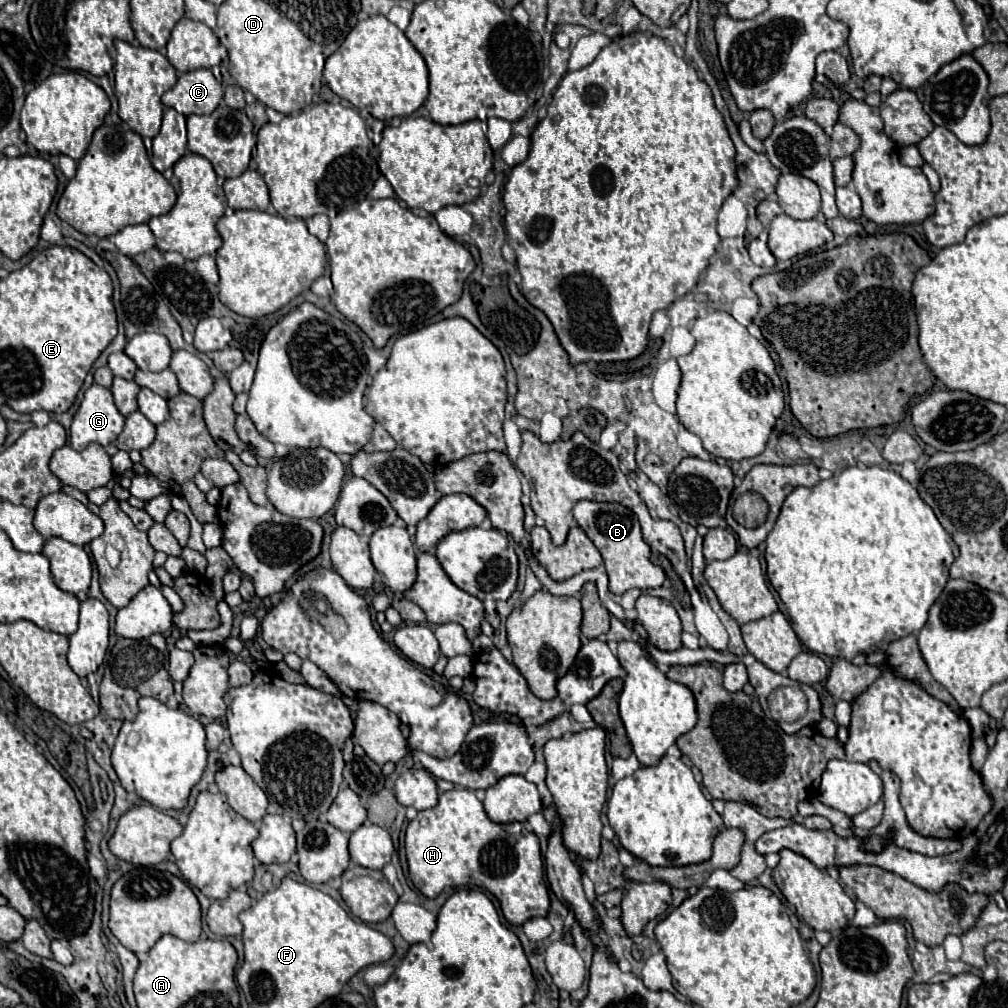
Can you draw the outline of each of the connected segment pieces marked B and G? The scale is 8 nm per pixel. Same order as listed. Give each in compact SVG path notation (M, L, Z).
M578 501L574 505L574 519L596 545L604 559L604 567L610 579L610 593L624 595L628 589L656 589L664 583L666 575L662 567L650 561L650 547L642 539L640 523L636 515L618 505L618 503L596 503L596 501Z
M92 385L86 389L80 409L76 411L70 425L70 445L82 451L88 443L100 443L106 447L114 443L124 427L124 417L114 407L110 389Z

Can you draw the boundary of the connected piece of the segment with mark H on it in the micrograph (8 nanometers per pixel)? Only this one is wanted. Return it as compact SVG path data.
M454 787L442 793L432 809L418 811L418 817L410 821L406 829L406 857L410 881L424 897L434 899L444 887L476 885L488 889L500 901L500 909L510 925L522 925L526 919L546 917L548 913L550 897L544 883L544 867L538 837L526 831L526 827L518 821L504 825L492 823L482 807L482 801L470 789Z

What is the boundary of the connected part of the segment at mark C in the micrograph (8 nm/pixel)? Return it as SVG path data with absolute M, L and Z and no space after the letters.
M194 69L178 77L176 85L162 95L162 103L182 115L208 115L218 107L222 97L224 87L212 75L212 71Z

